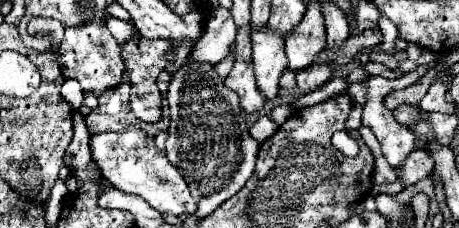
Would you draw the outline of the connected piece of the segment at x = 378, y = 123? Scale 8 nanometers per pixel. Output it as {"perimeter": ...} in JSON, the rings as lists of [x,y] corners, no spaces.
{"perimeter":[[[418,66],[414,71],[404,74],[400,78],[390,80],[389,78],[383,78],[383,76],[369,76],[369,78],[363,82],[363,86],[367,88],[367,94],[365,94],[365,96],[367,96],[367,102],[365,102],[365,106],[363,106],[363,118],[361,118],[361,120],[363,120],[363,124],[369,126],[369,128],[373,130],[373,134],[377,136],[377,140],[379,140],[379,144],[381,144],[381,148],[383,148],[383,154],[385,154],[385,158],[387,158],[387,162],[389,162],[391,166],[401,164],[401,162],[409,156],[409,152],[415,148],[415,134],[413,134],[409,128],[401,126],[401,124],[395,120],[393,112],[385,106],[385,96],[387,96],[391,90],[400,90],[419,83],[427,71],[426,66]]]}

